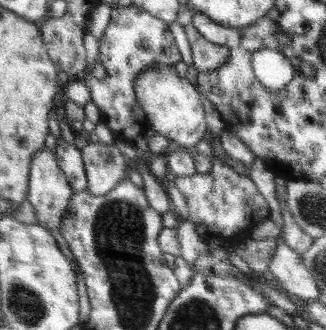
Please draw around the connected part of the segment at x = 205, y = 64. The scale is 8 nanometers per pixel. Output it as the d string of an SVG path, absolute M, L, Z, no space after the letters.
M193 24L184 26L184 30L191 46L194 68L198 74L210 74L214 72L215 68L219 68L227 62L228 49L226 47L209 42L197 32L197 28Z

